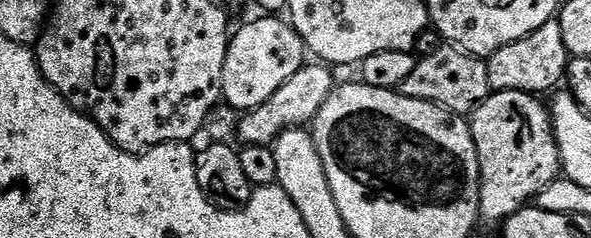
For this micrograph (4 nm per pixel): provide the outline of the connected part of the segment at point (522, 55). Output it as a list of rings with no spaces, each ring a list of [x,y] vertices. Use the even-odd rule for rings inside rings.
[[[557,21],[541,25],[541,29],[529,33],[529,37],[497,49],[497,53],[493,53],[487,60],[492,92],[523,91],[533,96],[538,96],[539,91],[554,92],[554,87],[559,82],[564,82],[568,66],[569,56],[565,37],[562,36],[561,25]]]

